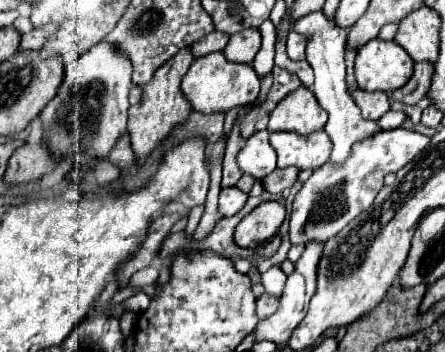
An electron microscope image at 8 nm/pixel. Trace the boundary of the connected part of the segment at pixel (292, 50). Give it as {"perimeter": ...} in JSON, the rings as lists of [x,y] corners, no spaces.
{"perimeter":[[[295,31],[289,33],[287,37],[287,55],[295,61],[299,59],[305,59],[305,43],[303,43],[303,37],[299,37]]]}

